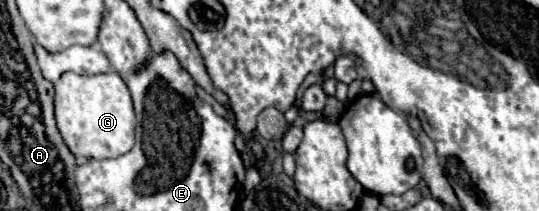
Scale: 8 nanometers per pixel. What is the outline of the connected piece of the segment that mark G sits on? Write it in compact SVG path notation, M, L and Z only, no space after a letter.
M111 71L109 75L77 75L63 73L55 83L55 119L65 145L89 159L113 159L127 153L135 139L135 111L127 85Z

